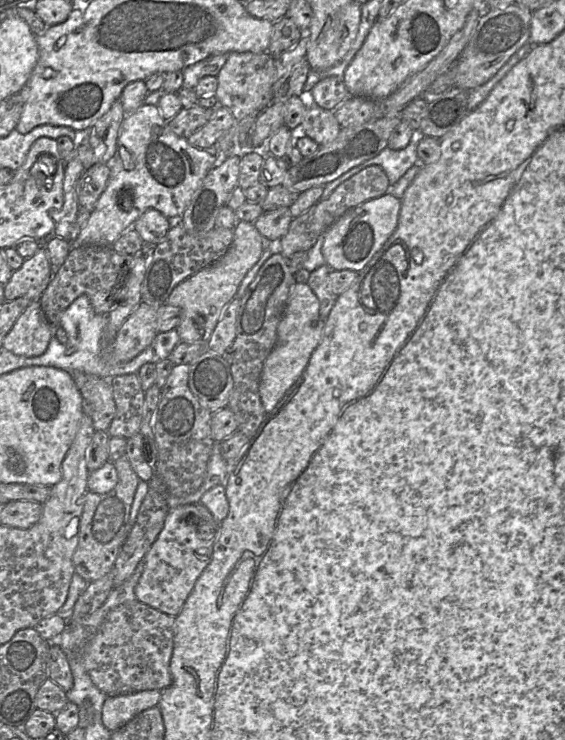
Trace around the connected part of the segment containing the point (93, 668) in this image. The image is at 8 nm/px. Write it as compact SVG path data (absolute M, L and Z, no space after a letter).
M138 600L113 608L96 634L82 648L81 665L94 685L109 696L118 696L145 690L163 690L171 684L170 661L174 647L175 617Z

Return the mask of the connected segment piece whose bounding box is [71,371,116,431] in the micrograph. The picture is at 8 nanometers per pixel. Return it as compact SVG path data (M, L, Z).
M80 371L71 375L85 401L85 412L92 418L95 431L107 431L116 414L109 379Z

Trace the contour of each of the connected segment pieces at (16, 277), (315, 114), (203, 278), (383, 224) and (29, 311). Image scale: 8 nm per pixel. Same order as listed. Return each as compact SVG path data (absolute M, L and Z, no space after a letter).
M43 245L37 252L24 259L22 266L13 271L10 280L4 285L4 298L12 301L26 296L32 289L46 289L53 276L48 254Z
M302 91L298 96L305 105L305 116L300 125L300 134L314 140L319 146L334 141L341 126L334 111L321 108L314 100L311 91Z
M239 221L233 230L233 241L226 254L179 283L166 301L166 304L181 310L180 322L175 328L181 342L193 344L209 340L223 310L234 299L243 278L258 262L267 247L267 241L253 223Z
M391 193L364 202L337 219L325 232L322 254L331 270L360 272L381 249L398 225L401 200Z
M35 300L22 312L4 338L3 349L18 356L37 357L47 350L50 339L51 323L39 300Z

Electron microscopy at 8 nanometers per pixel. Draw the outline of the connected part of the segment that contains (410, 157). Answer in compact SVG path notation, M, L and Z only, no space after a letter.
M412 140L405 148L393 150L386 147L374 158L350 169L339 178L324 186L320 200L327 199L343 182L356 175L368 166L378 165L386 173L390 186L394 185L411 167L418 164L417 142Z

